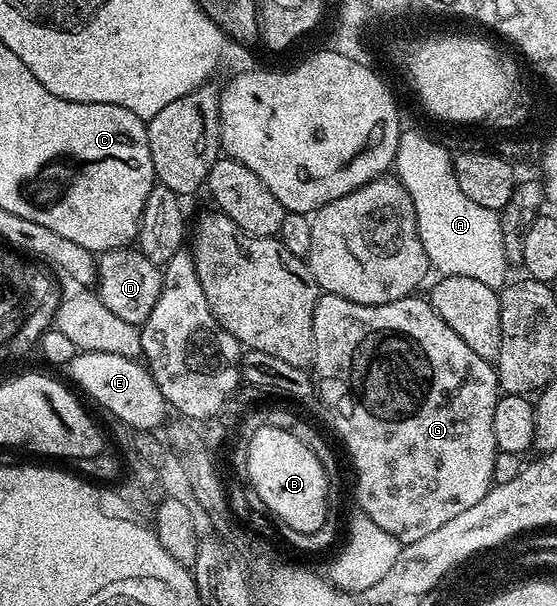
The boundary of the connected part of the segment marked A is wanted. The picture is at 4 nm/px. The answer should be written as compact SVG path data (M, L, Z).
M403 130L398 136L393 174L408 189L408 197L412 197L412 205L416 209L416 225L420 233L420 241L424 245L424 253L428 257L431 268L439 276L455 275L456 277L476 277L476 281L484 281L484 285L498 289L507 282L506 267L508 260L502 236L502 220L499 212L484 209L484 205L476 205L460 189L460 181L456 181L454 161L451 152L446 152L442 143L437 143L430 135L422 131Z

